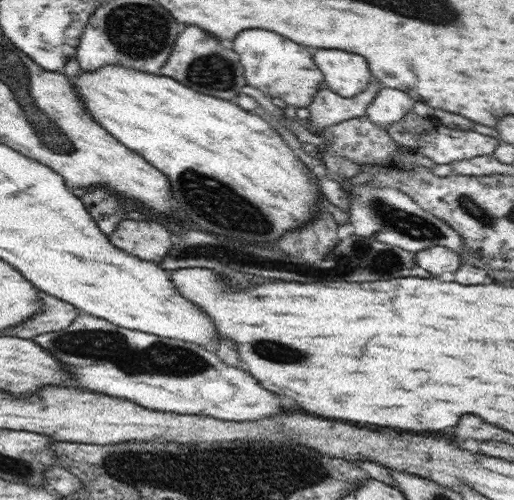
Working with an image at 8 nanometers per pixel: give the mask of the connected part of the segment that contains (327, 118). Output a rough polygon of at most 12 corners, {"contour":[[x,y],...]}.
{"contour":[[372,79],[351,98],[317,90],[307,107],[311,132],[366,115],[379,92]]}

